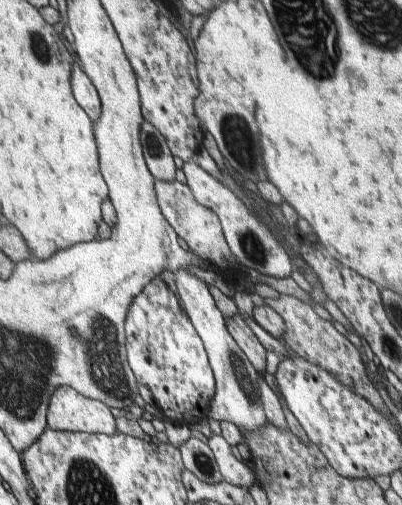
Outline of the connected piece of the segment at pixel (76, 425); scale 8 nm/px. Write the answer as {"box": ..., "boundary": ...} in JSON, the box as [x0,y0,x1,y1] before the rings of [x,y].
{"box":[47,386,115,434],"boundary":[[[59,386],[48,405],[47,428],[90,434],[115,433],[115,419],[108,404],[89,399],[71,386]]]}

